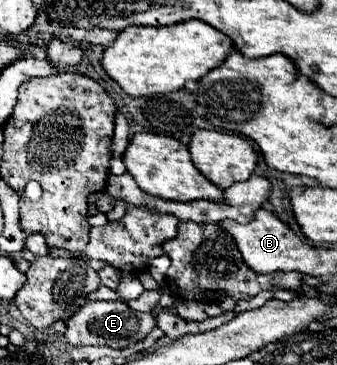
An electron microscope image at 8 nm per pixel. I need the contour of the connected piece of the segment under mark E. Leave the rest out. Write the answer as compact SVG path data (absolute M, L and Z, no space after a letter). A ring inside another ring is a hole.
M88 301L74 317L66 321L68 345L106 345L112 349L124 349L142 341L156 327L152 313L138 313L124 301Z

